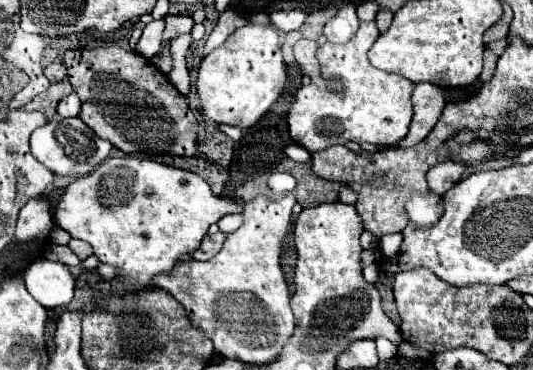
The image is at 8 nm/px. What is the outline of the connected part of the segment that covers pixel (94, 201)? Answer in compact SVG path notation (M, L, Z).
M122 156L104 160L94 172L80 176L70 186L66 186L64 194L58 198L54 220L72 238L88 242L94 248L94 256L102 264L114 266L116 280L124 284L126 292L138 294L156 288L152 278L158 274L170 274L182 256L198 250L210 224L216 224L222 216L232 212L242 212L242 204L214 196L208 182L198 174L152 160Z

